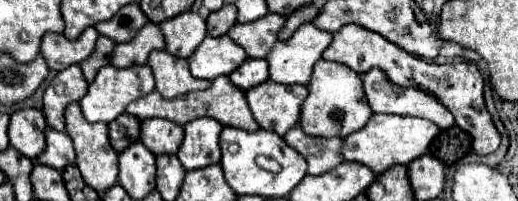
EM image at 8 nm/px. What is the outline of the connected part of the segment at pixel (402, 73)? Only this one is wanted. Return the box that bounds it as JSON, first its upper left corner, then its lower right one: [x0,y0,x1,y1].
[323,24,501,156]

